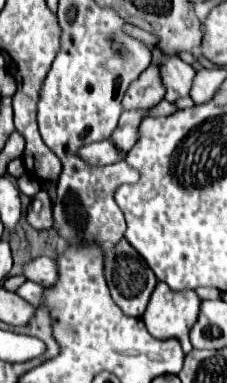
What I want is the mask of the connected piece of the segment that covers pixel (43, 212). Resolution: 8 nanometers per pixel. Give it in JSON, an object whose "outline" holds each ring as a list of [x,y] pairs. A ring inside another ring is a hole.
{"outline":[[[40,190],[32,198],[32,202],[28,206],[28,212],[26,212],[26,220],[36,230],[48,230],[48,228],[52,228],[52,222],[54,222],[52,220],[52,202],[46,196],[44,190]]]}

